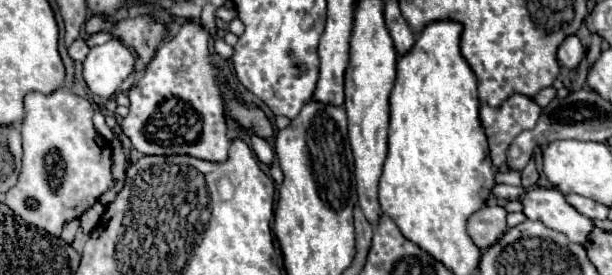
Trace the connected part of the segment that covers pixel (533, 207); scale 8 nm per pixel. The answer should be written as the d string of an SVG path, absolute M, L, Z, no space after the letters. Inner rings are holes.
M530 188L524 198L524 214L530 220L540 220L548 228L562 232L570 242L590 246L590 232L594 224L570 206L564 194L556 188Z

